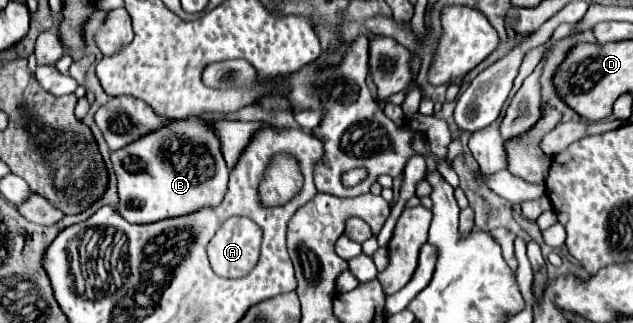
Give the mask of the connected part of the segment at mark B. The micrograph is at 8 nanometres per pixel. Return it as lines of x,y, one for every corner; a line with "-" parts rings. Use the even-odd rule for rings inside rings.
184,118
176,124
112,152
118,176
118,212
132,224
150,224
186,216
222,202
228,188
228,168
204,118

